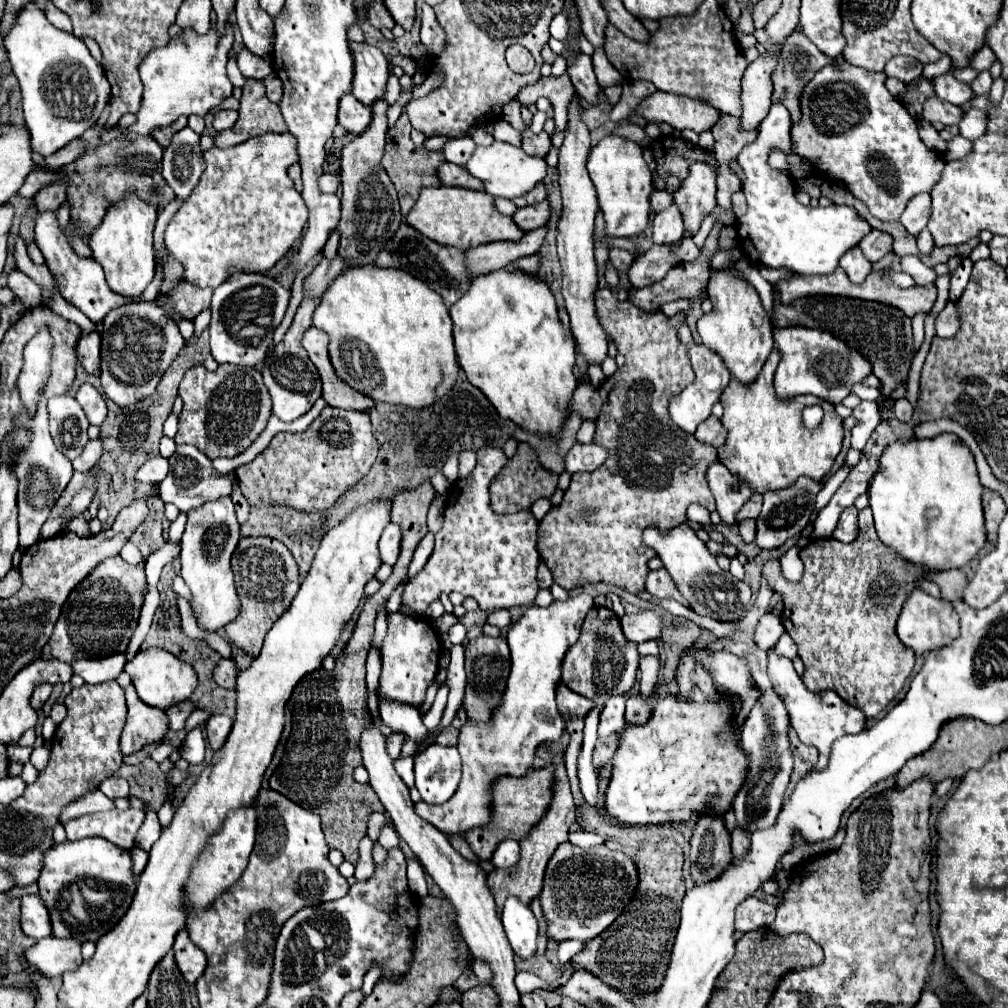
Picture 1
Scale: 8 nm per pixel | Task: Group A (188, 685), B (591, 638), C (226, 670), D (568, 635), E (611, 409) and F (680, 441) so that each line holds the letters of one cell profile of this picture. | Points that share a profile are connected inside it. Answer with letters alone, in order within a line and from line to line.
A
B
C
D
E F

